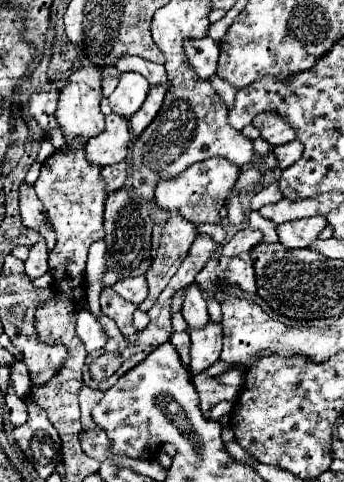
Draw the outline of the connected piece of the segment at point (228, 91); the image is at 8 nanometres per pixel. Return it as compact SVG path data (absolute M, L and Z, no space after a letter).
M215 75L215 77L211 79L211 85L213 85L213 89L219 93L219 97L223 99L227 108L232 108L235 95L237 95L237 89L235 89L235 87L231 87L227 81L223 81L219 75Z

